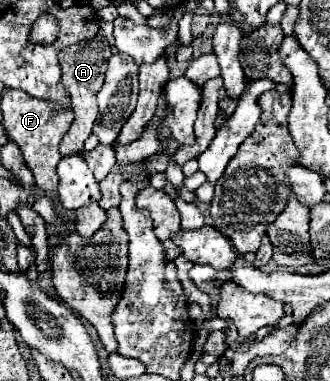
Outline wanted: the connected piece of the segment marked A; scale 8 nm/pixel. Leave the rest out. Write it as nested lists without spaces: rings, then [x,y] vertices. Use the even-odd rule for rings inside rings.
[[[92,39],[92,41],[84,41],[84,43],[76,43],[70,45],[68,49],[60,51],[60,65],[62,65],[62,85],[68,89],[70,97],[72,97],[72,109],[74,109],[74,121],[68,129],[68,133],[64,135],[62,143],[60,143],[60,153],[68,155],[68,153],[78,153],[84,149],[84,141],[92,135],[92,125],[98,117],[98,105],[96,105],[96,93],[102,89],[104,85],[104,73],[108,69],[108,59],[110,59],[110,45],[106,39]]]

